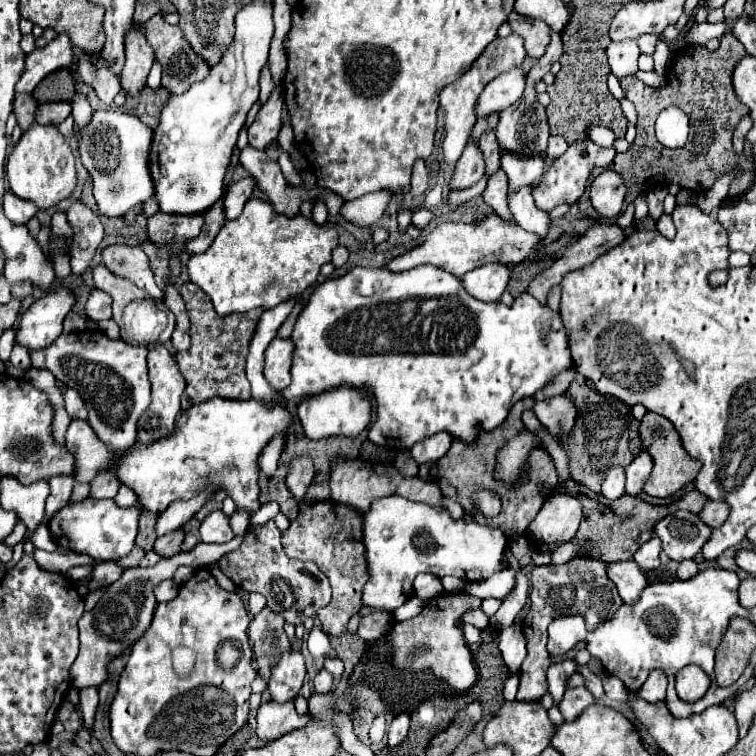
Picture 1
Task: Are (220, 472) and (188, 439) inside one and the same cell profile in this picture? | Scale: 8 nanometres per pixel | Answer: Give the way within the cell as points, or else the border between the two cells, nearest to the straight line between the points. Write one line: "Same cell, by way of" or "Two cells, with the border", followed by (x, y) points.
Same cell, by way of (220, 471)

